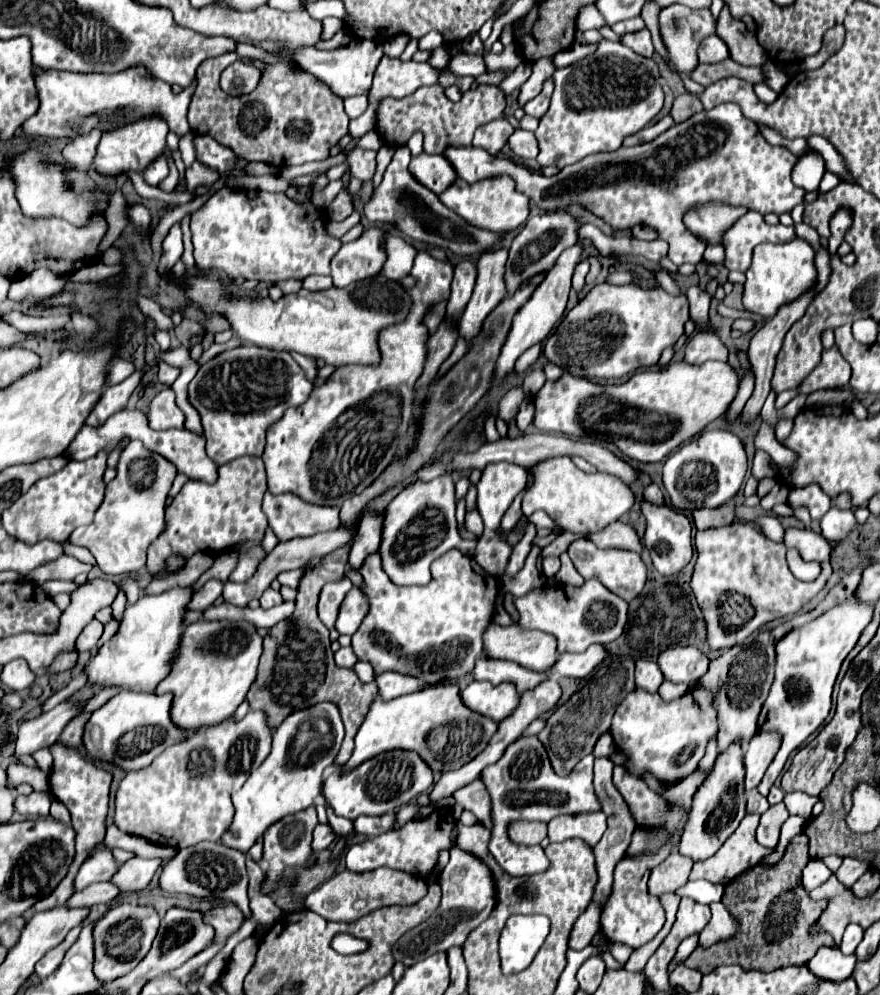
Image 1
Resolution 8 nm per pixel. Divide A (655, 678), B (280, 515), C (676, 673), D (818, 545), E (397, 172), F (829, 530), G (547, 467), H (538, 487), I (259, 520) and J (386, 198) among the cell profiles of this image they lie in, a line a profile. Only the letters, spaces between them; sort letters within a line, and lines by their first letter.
A
B
C
D
E J
F
G H
I

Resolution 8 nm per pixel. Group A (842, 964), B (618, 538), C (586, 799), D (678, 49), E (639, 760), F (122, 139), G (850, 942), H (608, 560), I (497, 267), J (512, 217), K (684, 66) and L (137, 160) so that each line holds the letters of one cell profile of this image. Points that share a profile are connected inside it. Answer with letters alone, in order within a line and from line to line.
A
B
C
D K
E
F L
G
H
I
J

